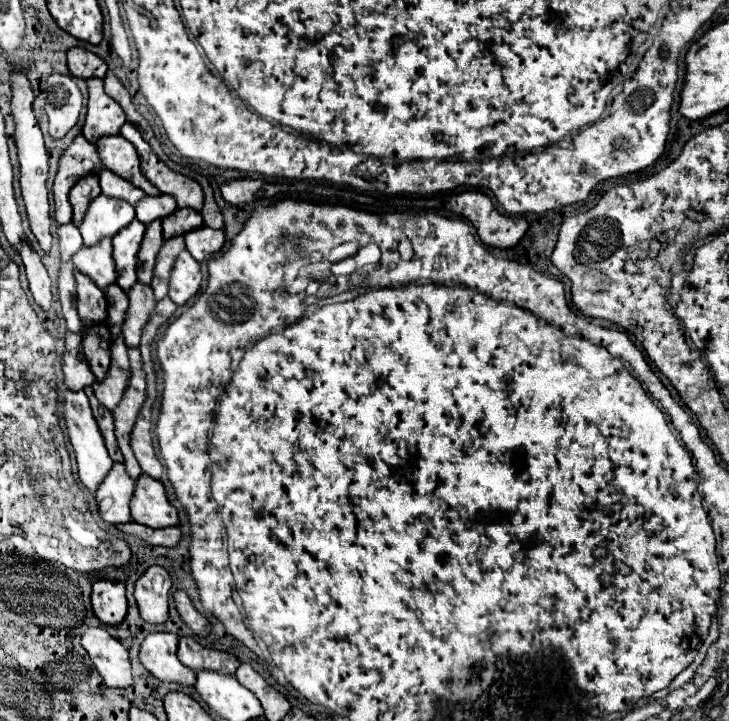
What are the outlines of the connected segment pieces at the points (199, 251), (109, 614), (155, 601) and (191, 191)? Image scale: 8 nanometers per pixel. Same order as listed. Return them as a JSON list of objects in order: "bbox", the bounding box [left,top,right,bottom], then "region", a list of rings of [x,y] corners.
[{"bbox":[184,226,224,262],"region":[[[202,226],[202,228],[190,230],[188,234],[184,234],[184,240],[186,240],[188,252],[198,262],[202,262],[204,258],[208,258],[210,254],[218,252],[224,246],[224,232],[208,228],[208,226]]]},{"bbox":[92,580,126,626],"region":[[[98,580],[92,586],[92,610],[102,624],[116,626],[126,616],[126,588],[122,582]]]},{"bbox":[134,566,170,624],"region":[[[150,566],[136,582],[134,598],[140,618],[148,624],[162,624],[168,620],[168,592],[170,576],[162,566]]]},{"bbox":[120,122,202,210],"region":[[[126,122],[120,128],[120,134],[134,144],[134,148],[138,150],[138,156],[142,158],[142,172],[144,176],[162,192],[162,194],[170,194],[176,198],[178,208],[194,208],[194,210],[202,210],[202,188],[196,180],[172,172],[154,152],[152,148],[144,142],[144,138],[140,136],[138,128],[132,122]]]}]

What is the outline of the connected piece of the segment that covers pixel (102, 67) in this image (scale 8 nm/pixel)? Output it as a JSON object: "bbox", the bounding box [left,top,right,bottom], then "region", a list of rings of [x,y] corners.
{"bbox":[68,48,106,78],"region":[[[70,48],[68,50],[68,70],[76,78],[104,78],[106,76],[106,62],[96,54],[84,48]]]}

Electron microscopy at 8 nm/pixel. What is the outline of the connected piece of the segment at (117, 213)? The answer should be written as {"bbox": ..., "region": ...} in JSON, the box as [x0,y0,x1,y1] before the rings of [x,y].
{"bbox":[78,194,134,246],"region":[[[100,194],[90,202],[78,228],[84,238],[84,244],[92,246],[104,236],[116,236],[116,232],[126,228],[134,218],[134,208],[126,204],[126,200]]]}

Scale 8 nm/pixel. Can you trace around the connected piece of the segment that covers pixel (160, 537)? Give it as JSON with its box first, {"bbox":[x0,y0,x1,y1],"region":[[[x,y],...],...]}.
{"bbox":[118,522,180,546],"region":[[[128,522],[128,524],[118,524],[118,530],[138,536],[140,540],[148,542],[148,544],[156,544],[156,546],[176,546],[180,542],[180,530],[174,526],[168,528],[148,528],[144,524],[136,524],[136,522]]]}

